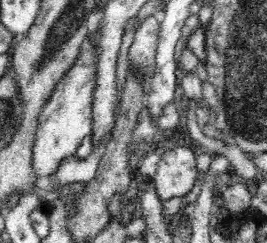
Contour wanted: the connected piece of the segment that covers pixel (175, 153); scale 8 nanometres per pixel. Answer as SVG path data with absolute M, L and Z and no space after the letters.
M177 147L160 158L153 182L160 200L184 197L201 177L197 171L196 155L192 149Z

